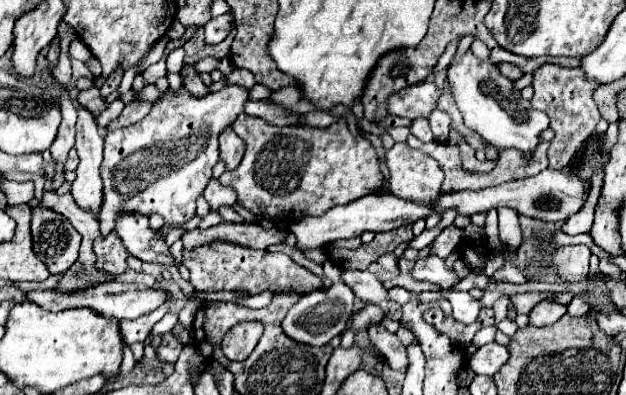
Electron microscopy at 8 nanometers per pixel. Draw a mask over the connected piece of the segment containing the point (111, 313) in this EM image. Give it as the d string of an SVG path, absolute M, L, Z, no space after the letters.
M109 281L109 283L99 283L81 291L57 291L57 289L31 289L25 291L25 297L33 303L37 303L39 307L47 309L47 311L63 311L63 309L79 309L79 307L89 307L93 311L97 311L99 315L107 317L107 319L117 319L117 321L125 321L125 319L137 319L145 313L151 313L153 309L157 309L161 303L165 303L167 295L159 289L147 289L145 285L125 285L119 281Z

